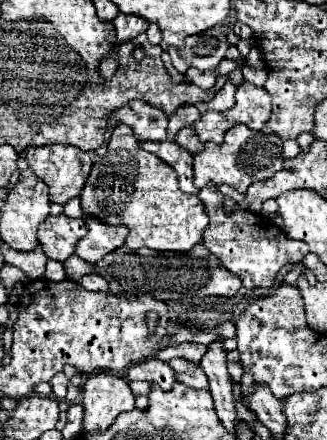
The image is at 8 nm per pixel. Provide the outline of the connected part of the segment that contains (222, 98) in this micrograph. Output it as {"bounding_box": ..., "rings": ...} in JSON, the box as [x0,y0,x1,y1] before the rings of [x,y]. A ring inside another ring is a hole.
{"bounding_box":[196,82,236,114],"rings":[[[226,82],[222,86],[222,90],[214,96],[214,100],[210,102],[202,102],[202,104],[196,104],[196,108],[204,114],[208,110],[218,110],[218,112],[224,112],[224,110],[230,110],[234,106],[234,92],[236,92],[236,86],[232,82]]]}

